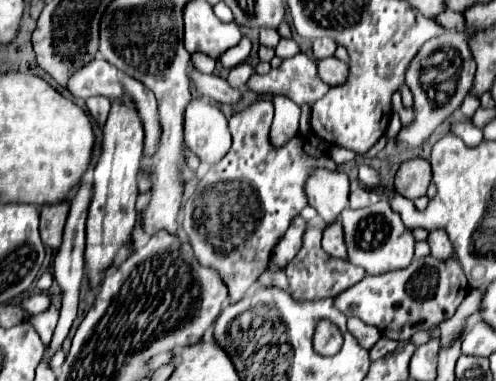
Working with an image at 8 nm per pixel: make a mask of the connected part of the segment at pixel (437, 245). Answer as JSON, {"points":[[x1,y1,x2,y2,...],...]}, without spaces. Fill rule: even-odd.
{"points":[[431,230,427,236,427,242,429,242,431,254,435,258,447,258,449,254,453,254,453,246,451,246,445,230]]}

